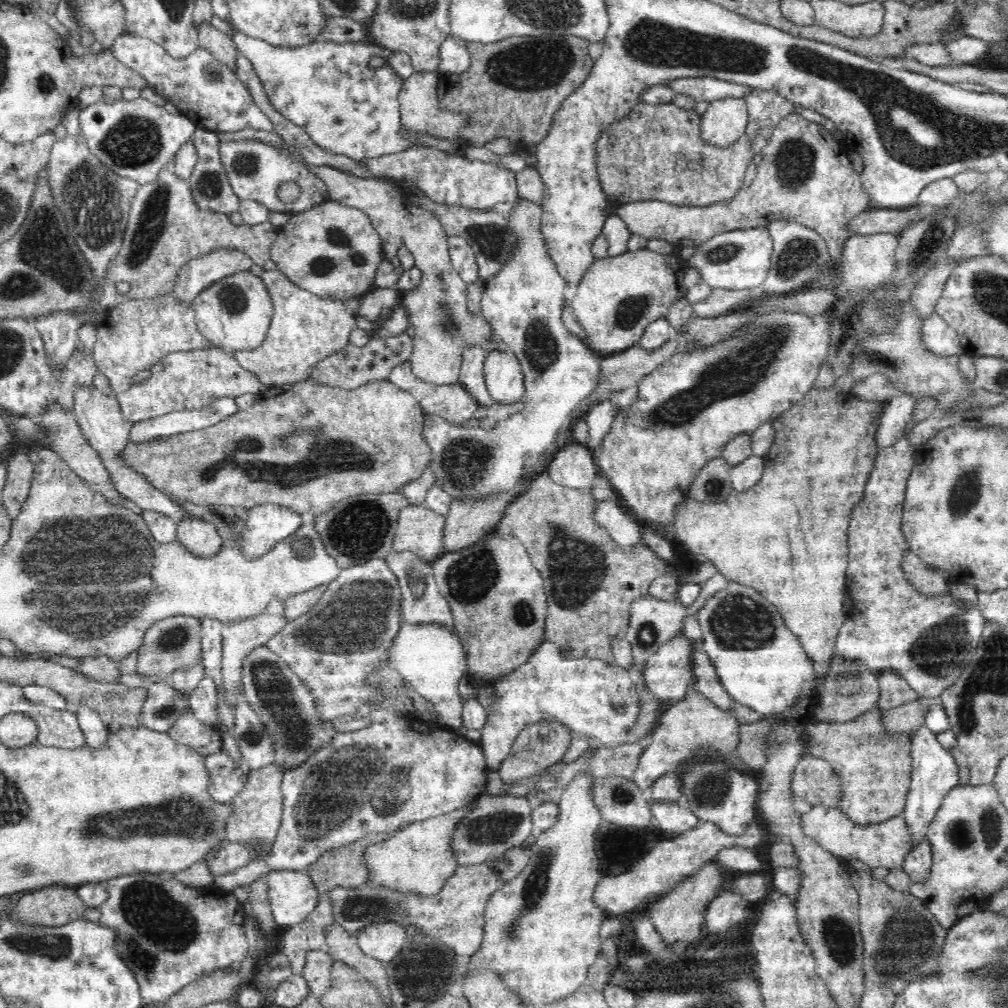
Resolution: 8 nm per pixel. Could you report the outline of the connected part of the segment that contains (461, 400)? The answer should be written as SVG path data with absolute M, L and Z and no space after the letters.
M410 361L396 365L389 381L414 395L426 415L438 414L449 423L464 424L474 418L478 401L462 385L436 384L421 381L413 372Z

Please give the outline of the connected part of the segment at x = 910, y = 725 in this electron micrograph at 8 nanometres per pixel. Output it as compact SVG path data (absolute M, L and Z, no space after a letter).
M916 700L890 710L882 711L882 724L888 732L913 732L925 724L928 709Z

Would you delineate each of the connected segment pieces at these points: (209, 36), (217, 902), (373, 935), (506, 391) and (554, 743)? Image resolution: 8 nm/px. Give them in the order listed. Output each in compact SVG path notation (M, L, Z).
M202 23L198 26L198 44L211 52L216 60L225 64L230 70L236 71L237 48L233 37L214 28L211 23Z
M140 872L116 876L105 882L108 898L101 904L98 924L116 931L115 949L134 973L145 1004L167 1001L190 982L214 970L224 970L248 956L248 940L244 933L245 911L231 891L215 885L187 887L172 877L164 880L160 874Z
M378 922L362 928L356 937L366 956L388 965L407 944L405 932L405 927L398 922Z
M490 351L484 363L483 373L488 392L496 405L518 402L525 395L523 370L512 351Z
M540 720L519 732L512 743L509 755L496 771L506 784L521 783L527 778L542 774L550 766L562 761L572 740L572 730L558 724L555 720Z

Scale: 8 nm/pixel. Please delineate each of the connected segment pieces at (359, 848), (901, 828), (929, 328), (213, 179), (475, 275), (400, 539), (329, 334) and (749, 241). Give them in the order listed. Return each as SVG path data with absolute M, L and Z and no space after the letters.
M396 831L374 833L365 836L352 844L330 850L320 856L318 862L310 864L304 871L307 872L318 894L325 895L336 887L356 888L368 883L370 873L364 863L364 852L368 846L382 842Z
M821 804L812 805L812 810L802 815L802 831L814 839L818 846L832 852L844 860L859 860L870 868L898 868L902 866L906 855L915 847L908 832L903 813L884 822L856 825L850 817L838 808L828 808Z
M936 311L923 321L922 343L934 355L959 357L966 352L963 340Z
M197 127L192 139L199 157L189 182L194 202L201 210L212 210L214 213L222 215L238 213L241 199L232 191L226 177L226 169L222 167L222 157L220 157L219 150L221 142L218 140L218 133L205 127Z
M448 236L448 251L450 251L450 258L454 269L465 280L468 285L479 278L479 268L473 247L470 243L461 236Z
M424 504L408 505L399 512L393 550L412 551L431 563L442 550L444 525L445 517Z
M277 268L261 274L272 298L273 315L264 342L254 350L235 351L234 357L243 369L254 373L267 386L294 384L306 380L312 367L330 353L350 343L350 331L357 326L356 314L350 314L345 303L327 300L299 288Z
M767 228L726 232L698 244L698 247L693 257L687 261L687 265L697 268L702 281L706 281L713 290L762 290L772 258L772 237Z

